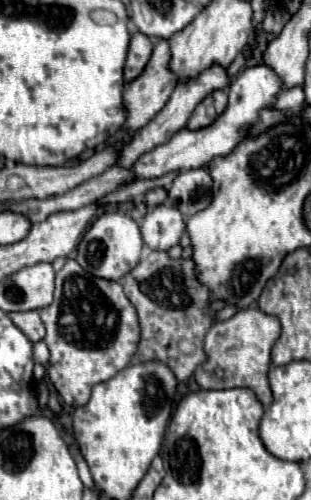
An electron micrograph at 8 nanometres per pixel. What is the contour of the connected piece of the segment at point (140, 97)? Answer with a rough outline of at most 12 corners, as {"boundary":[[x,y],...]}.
{"boundary":[[169,42],[125,84],[121,130],[143,128],[177,86],[167,70]]}

